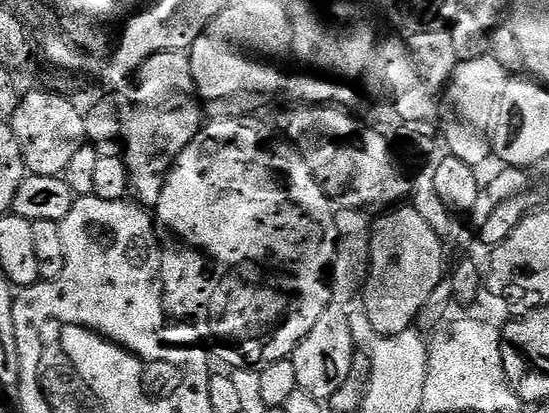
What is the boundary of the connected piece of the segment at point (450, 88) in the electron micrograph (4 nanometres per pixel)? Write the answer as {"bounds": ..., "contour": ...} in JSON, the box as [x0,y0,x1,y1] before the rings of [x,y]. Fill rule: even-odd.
{"bounds":[441,57,509,169],"contour":[[[477,57],[477,61],[465,61],[455,66],[451,82],[447,84],[441,95],[441,103],[445,110],[441,115],[441,135],[447,138],[446,150],[453,157],[465,161],[465,165],[479,169],[482,163],[492,158],[492,132],[489,128],[503,95],[503,87],[507,84],[509,73],[501,69],[501,64],[492,57]]]}

